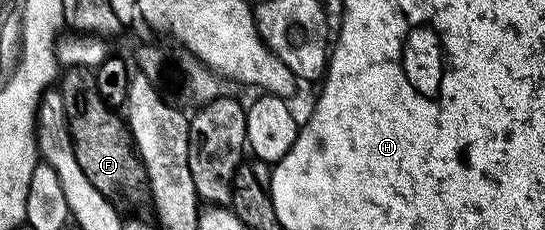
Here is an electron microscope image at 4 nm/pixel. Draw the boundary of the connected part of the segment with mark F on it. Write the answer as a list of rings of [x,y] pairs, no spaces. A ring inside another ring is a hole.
[[[69,67],[59,76],[58,90],[62,97],[62,109],[66,109],[68,135],[72,138],[72,148],[86,173],[90,185],[98,189],[106,198],[120,201],[120,198],[142,179],[142,164],[132,142],[132,133],[127,122],[120,119],[117,112],[98,93],[96,76],[86,67]]]

